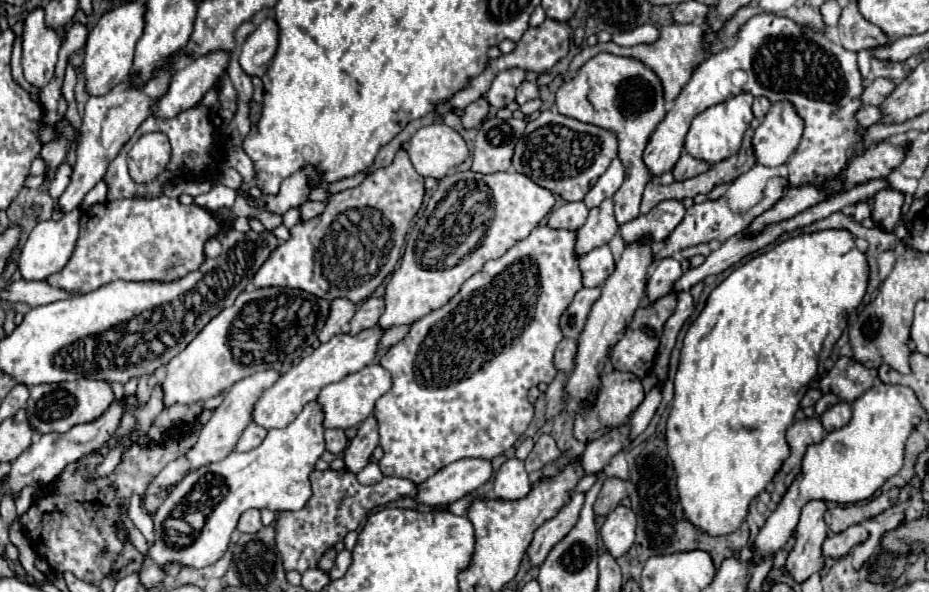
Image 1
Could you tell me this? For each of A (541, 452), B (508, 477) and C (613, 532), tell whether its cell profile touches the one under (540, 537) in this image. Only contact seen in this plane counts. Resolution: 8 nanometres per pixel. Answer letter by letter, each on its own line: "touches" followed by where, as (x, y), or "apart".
A: apart
B: apart
C: apart

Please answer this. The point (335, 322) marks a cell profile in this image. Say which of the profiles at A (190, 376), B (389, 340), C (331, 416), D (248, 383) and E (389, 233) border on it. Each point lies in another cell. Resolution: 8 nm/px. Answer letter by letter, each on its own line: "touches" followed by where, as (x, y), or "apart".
A: touches (325, 320)
B: apart
C: apart
D: apart
E: touches (344, 297)

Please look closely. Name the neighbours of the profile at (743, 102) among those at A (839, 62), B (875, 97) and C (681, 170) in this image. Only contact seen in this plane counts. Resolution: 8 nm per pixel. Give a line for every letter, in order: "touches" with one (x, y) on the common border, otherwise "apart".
A: touches (709, 107)
B: apart
C: touches (696, 158)

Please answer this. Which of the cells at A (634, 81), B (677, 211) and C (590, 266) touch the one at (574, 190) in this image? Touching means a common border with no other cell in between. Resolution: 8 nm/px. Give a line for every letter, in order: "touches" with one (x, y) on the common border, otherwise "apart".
A: touches (593, 125)
B: apart
C: apart

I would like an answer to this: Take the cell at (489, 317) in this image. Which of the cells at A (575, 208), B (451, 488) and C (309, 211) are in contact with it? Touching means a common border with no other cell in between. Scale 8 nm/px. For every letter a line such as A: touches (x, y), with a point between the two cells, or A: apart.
A: touches (560, 228)
B: touches (452, 463)
C: apart

